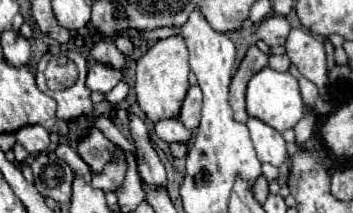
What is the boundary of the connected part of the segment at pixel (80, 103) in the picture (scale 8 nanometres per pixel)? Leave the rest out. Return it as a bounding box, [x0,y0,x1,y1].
[35,51,93,123]

